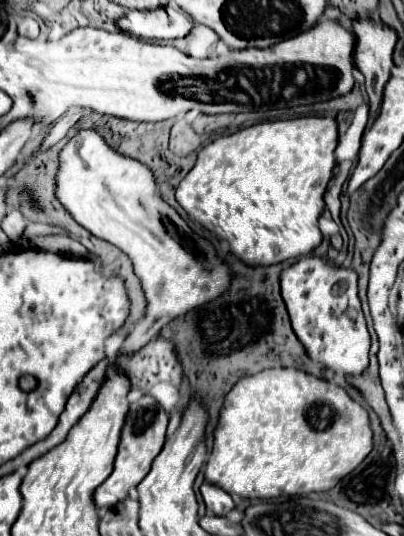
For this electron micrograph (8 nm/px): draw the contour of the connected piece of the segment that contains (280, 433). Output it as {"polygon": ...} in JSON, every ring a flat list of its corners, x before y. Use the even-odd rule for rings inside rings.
{"polygon":[[293,367,243,377,225,397,205,479,243,499,321,493,355,471,373,449,369,413,335,383]]}

